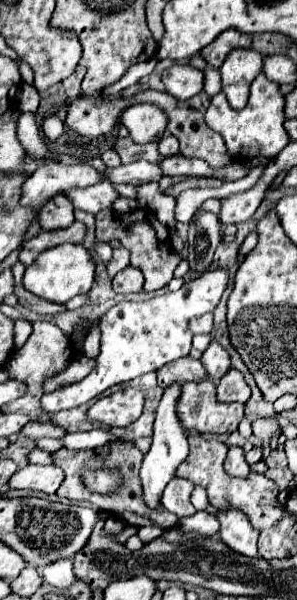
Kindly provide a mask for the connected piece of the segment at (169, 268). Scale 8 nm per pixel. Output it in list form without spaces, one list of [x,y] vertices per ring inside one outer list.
[[[136,209],[132,213],[114,215],[112,227],[106,229],[106,241],[118,239],[120,245],[130,251],[130,265],[138,267],[144,273],[144,279],[146,279],[144,291],[156,291],[156,289],[168,285],[168,281],[174,277],[174,269],[182,261],[180,253],[172,249],[168,235],[170,235],[168,227],[162,225],[156,217],[148,217],[146,209]]]

